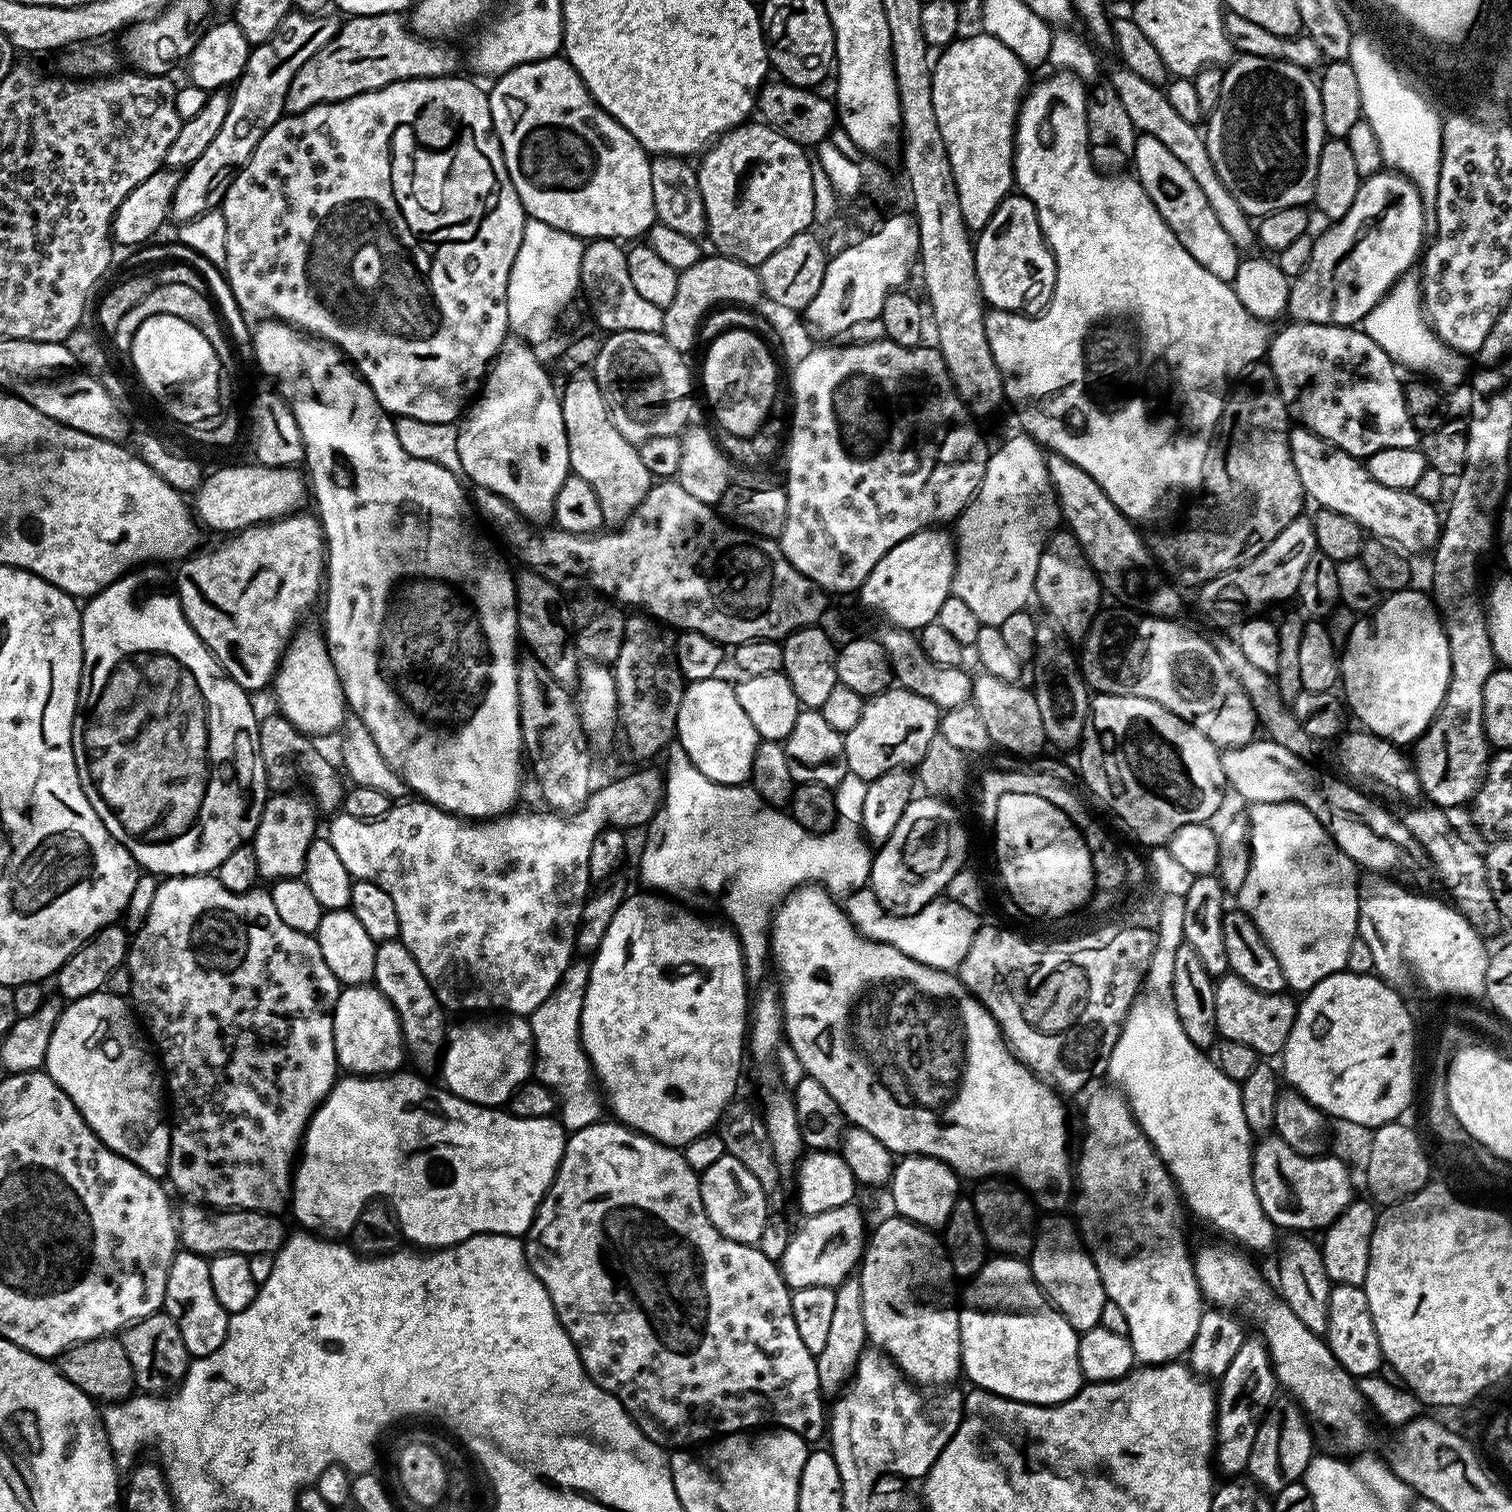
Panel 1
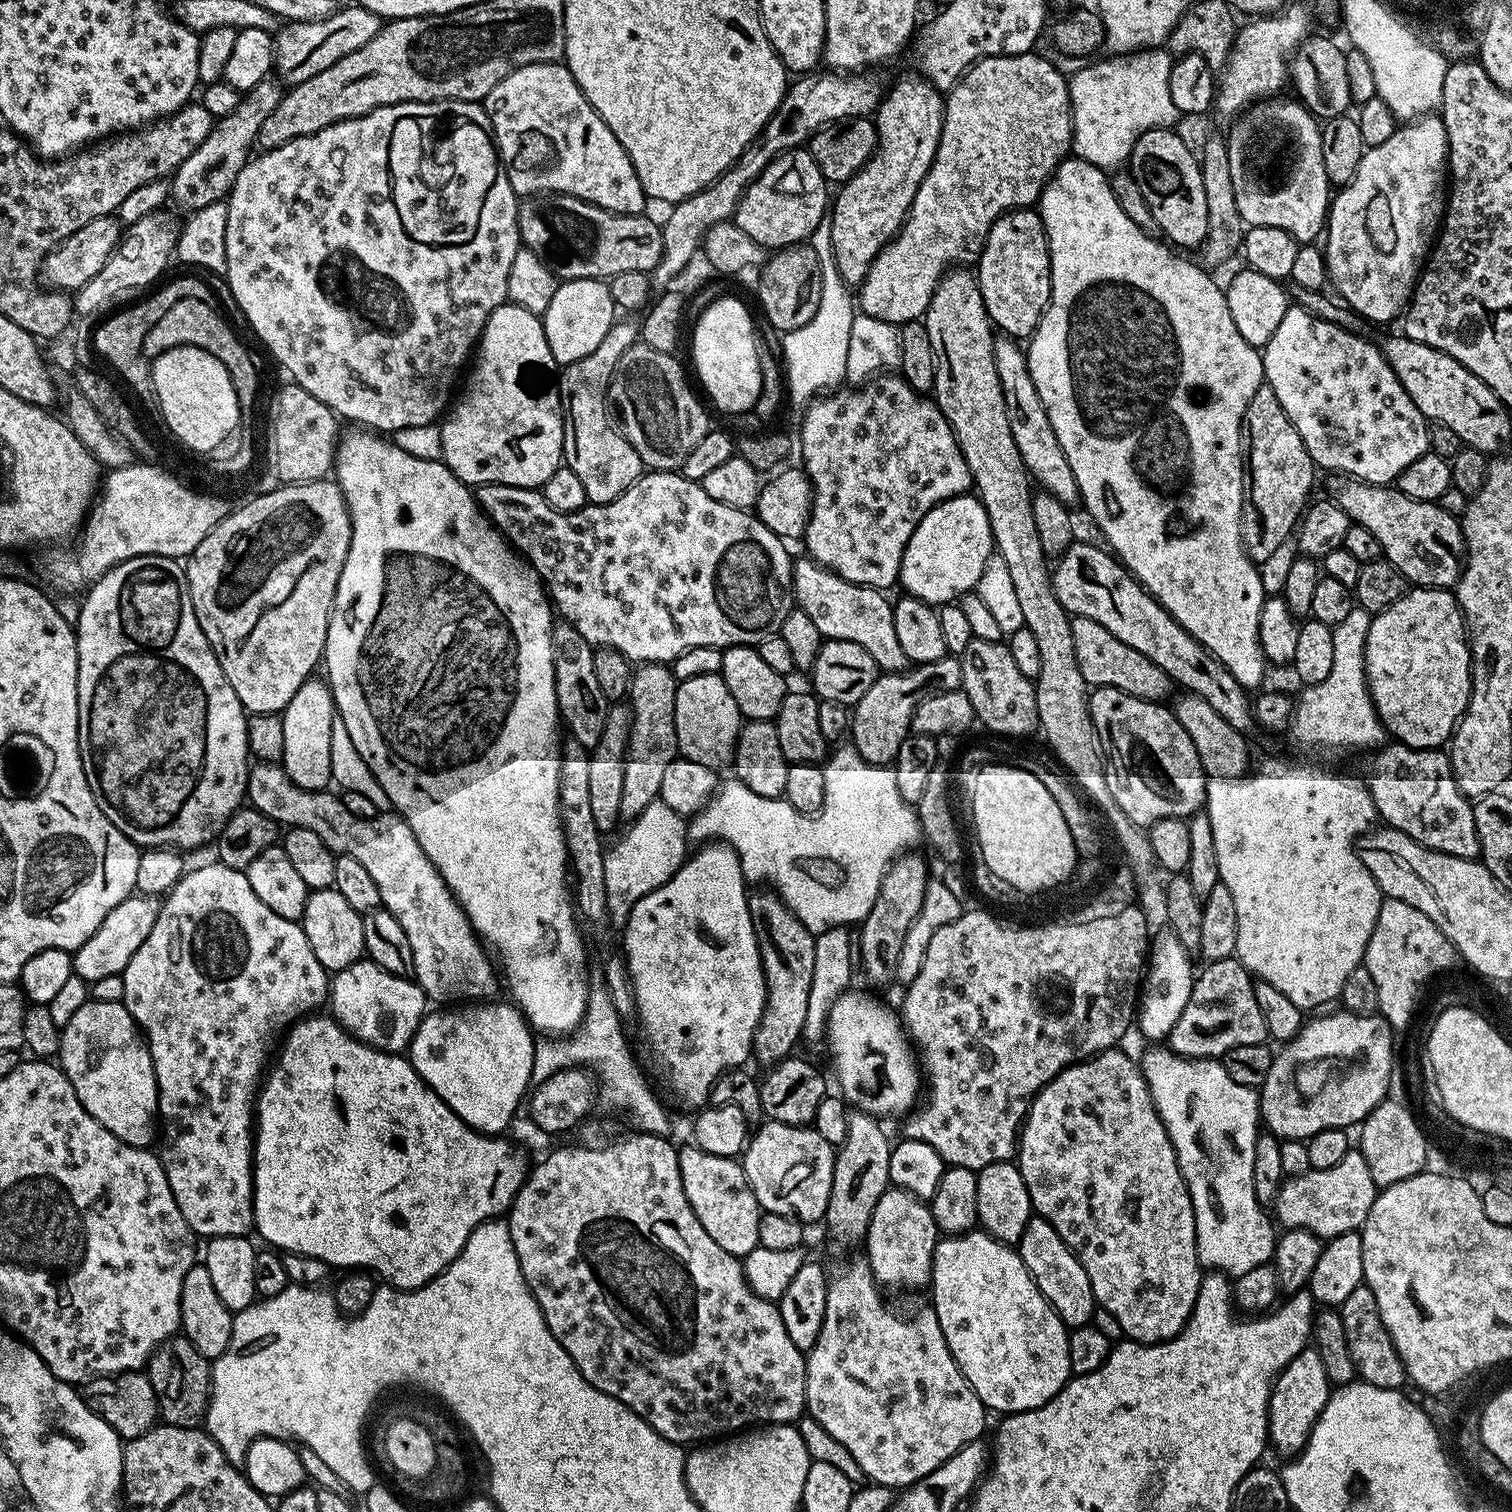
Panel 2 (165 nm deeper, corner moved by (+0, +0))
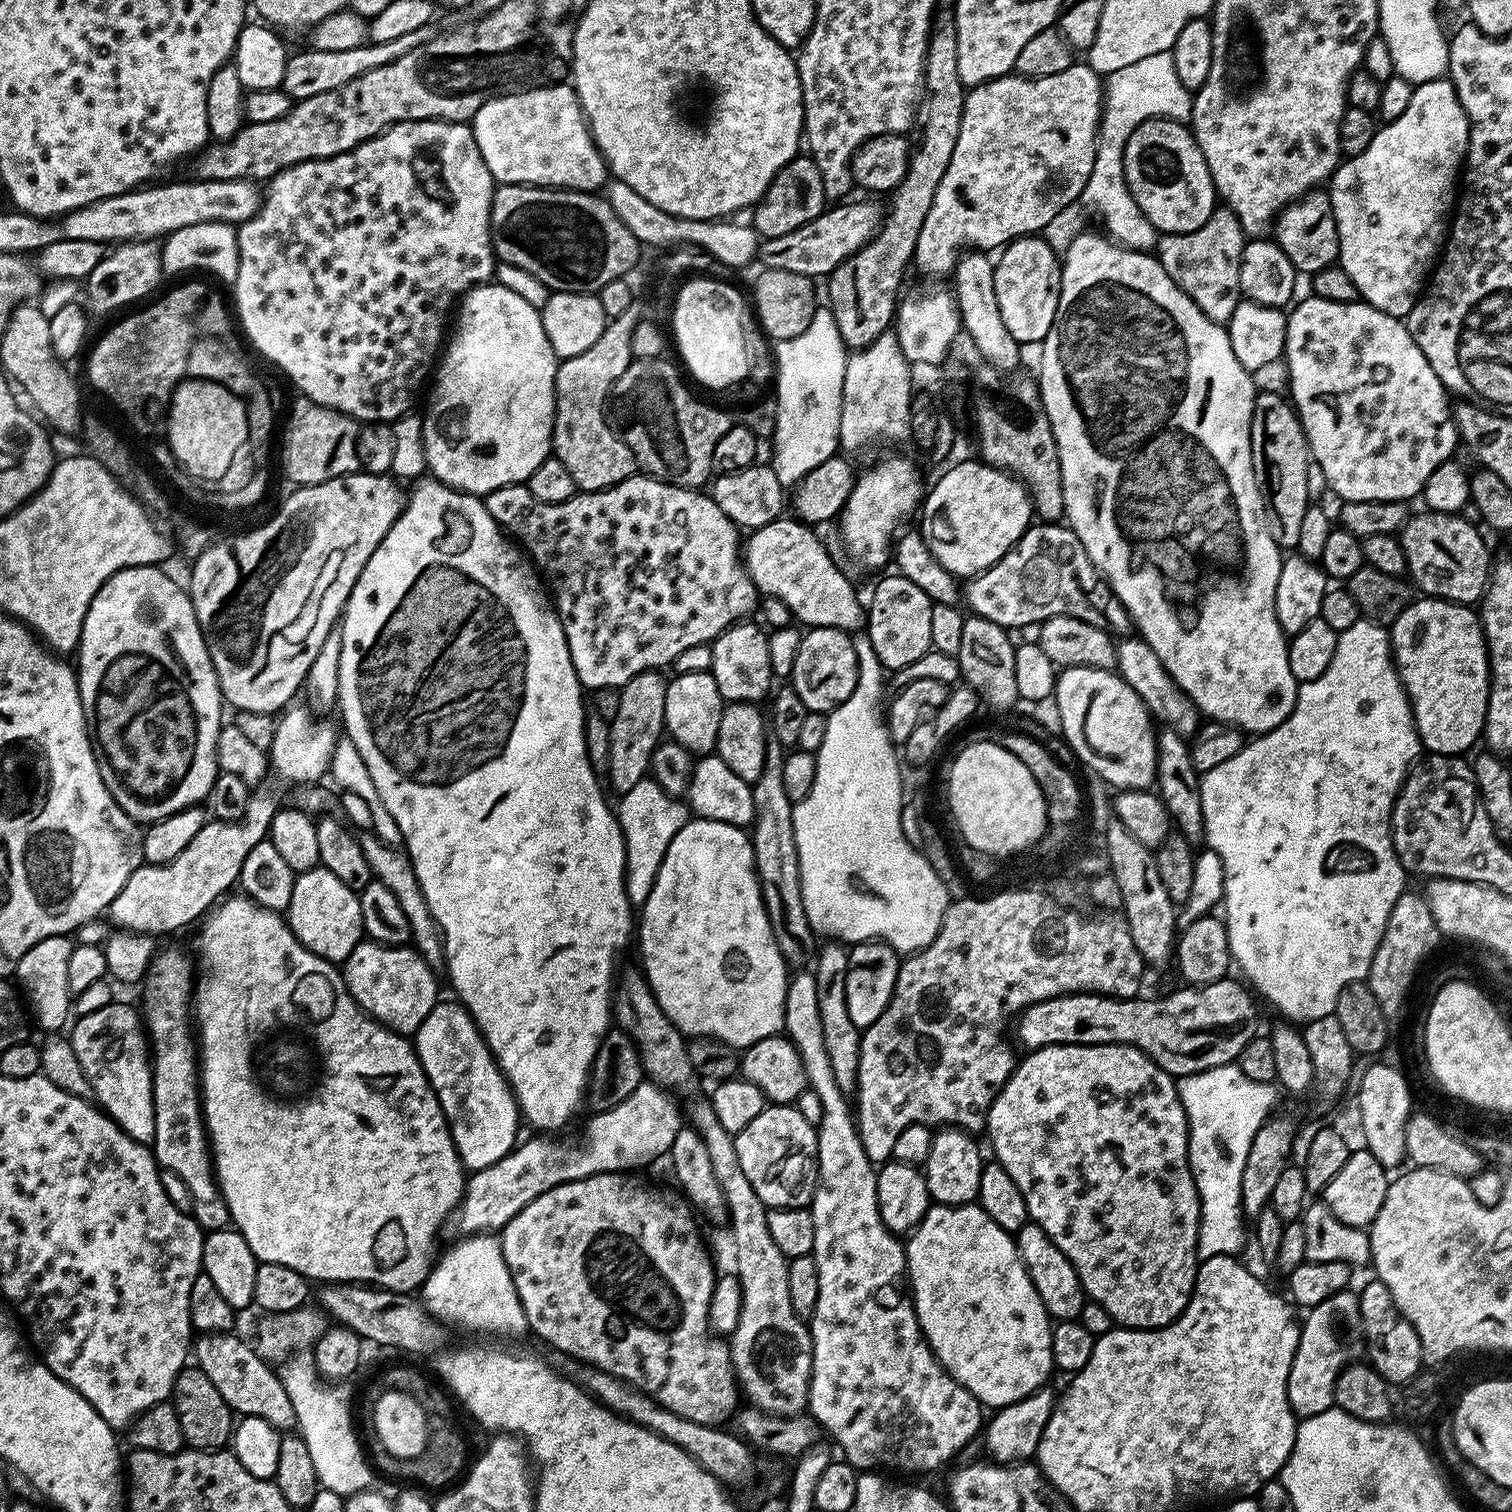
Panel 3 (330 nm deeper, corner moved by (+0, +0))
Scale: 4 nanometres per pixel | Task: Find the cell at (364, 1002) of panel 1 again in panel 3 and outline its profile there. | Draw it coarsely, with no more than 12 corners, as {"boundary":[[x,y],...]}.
{"boundary":[[367,938],[342,962],[365,1014],[411,1037],[438,1003],[433,965]]}

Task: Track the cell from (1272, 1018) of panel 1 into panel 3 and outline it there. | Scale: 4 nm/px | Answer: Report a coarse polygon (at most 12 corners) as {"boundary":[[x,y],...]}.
{"boundary":[[1239,979],[1118,1000],[1070,992],[1014,1020],[1024,1050],[1132,1044],[1173,1078],[1257,1035]]}

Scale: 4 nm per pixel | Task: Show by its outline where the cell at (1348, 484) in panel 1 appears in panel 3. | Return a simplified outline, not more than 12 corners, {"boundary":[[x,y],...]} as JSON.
{"boundary":[[1415,513],[1398,533],[1425,597],[1475,605],[1494,563],[1460,514]]}

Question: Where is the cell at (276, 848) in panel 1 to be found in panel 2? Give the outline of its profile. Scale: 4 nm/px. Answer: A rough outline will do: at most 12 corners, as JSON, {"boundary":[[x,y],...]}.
{"boundary":[[309,678],[284,708],[282,767],[294,786],[333,783],[332,690]]}

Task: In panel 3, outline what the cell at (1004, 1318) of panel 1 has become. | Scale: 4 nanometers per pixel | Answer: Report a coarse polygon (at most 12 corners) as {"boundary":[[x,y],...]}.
{"boundary":[[933,1203],[907,1283],[938,1362],[995,1410],[1049,1383],[1013,1233]]}

